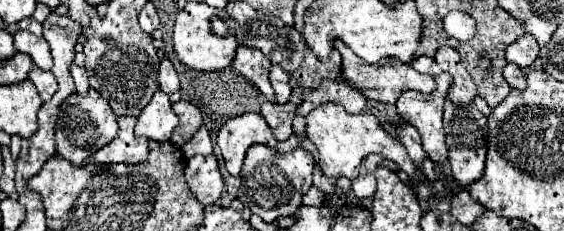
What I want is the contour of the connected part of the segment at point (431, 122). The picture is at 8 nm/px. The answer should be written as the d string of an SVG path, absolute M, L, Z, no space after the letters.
M440 73L436 75L436 89L432 93L424 95L416 91L406 91L396 101L400 117L418 129L424 151L436 165L446 161L442 111L448 87L450 87L450 73Z

